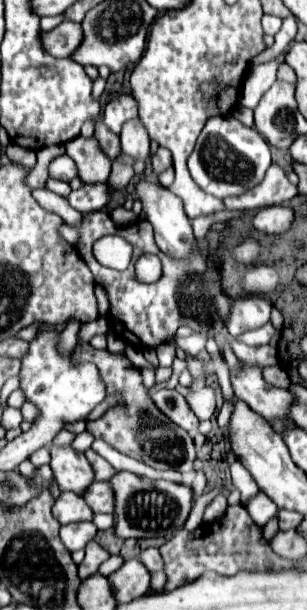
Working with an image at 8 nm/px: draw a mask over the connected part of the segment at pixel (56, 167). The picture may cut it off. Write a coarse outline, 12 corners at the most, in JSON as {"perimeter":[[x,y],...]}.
{"perimeter":[[62,154],[50,162],[50,176],[70,182],[76,178],[76,164]]}

